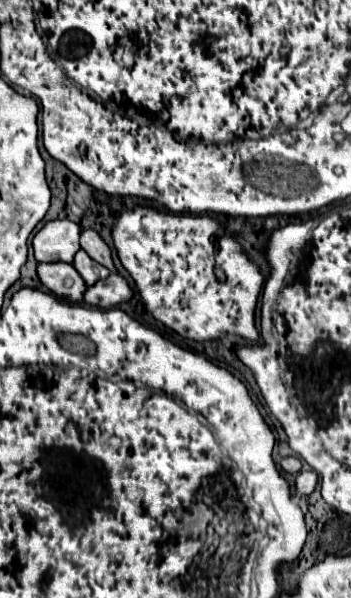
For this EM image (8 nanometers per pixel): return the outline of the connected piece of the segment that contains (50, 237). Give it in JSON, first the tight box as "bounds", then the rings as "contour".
{"bounds":[32,219,82,263],"contour":[[[68,219],[46,223],[32,239],[34,257],[40,263],[52,261],[72,263],[74,255],[80,249],[80,233],[82,227]]]}

